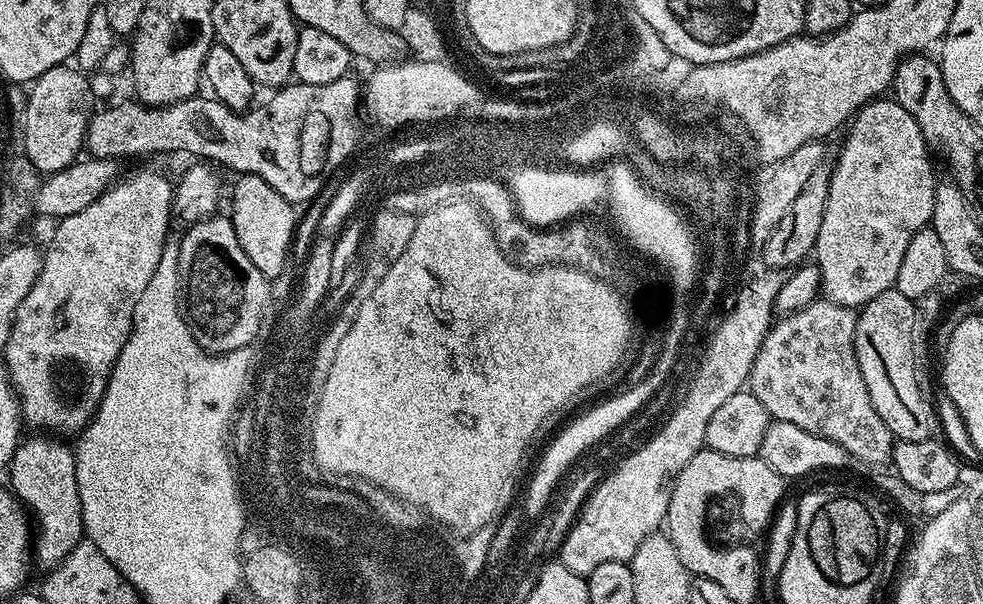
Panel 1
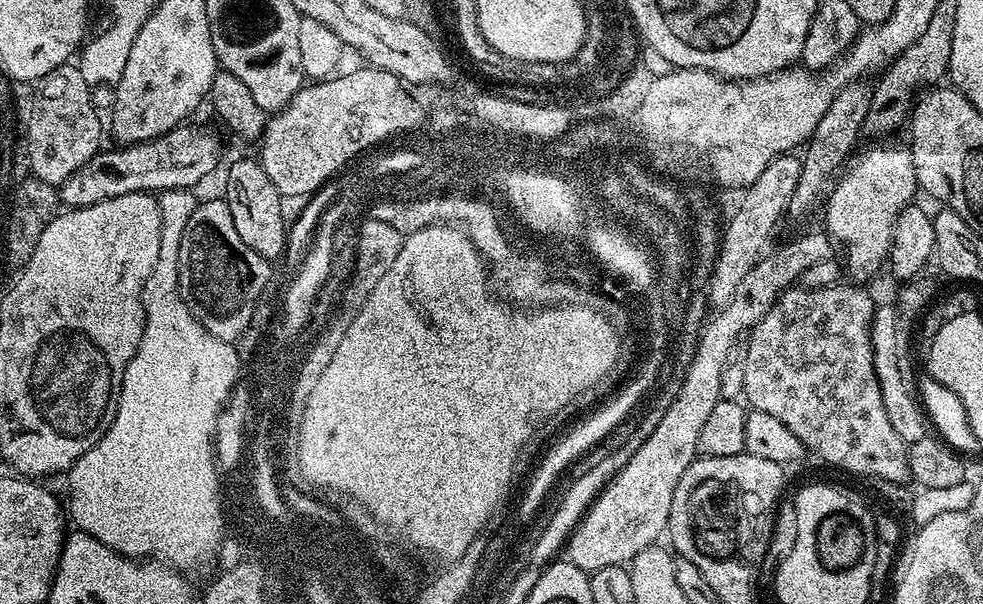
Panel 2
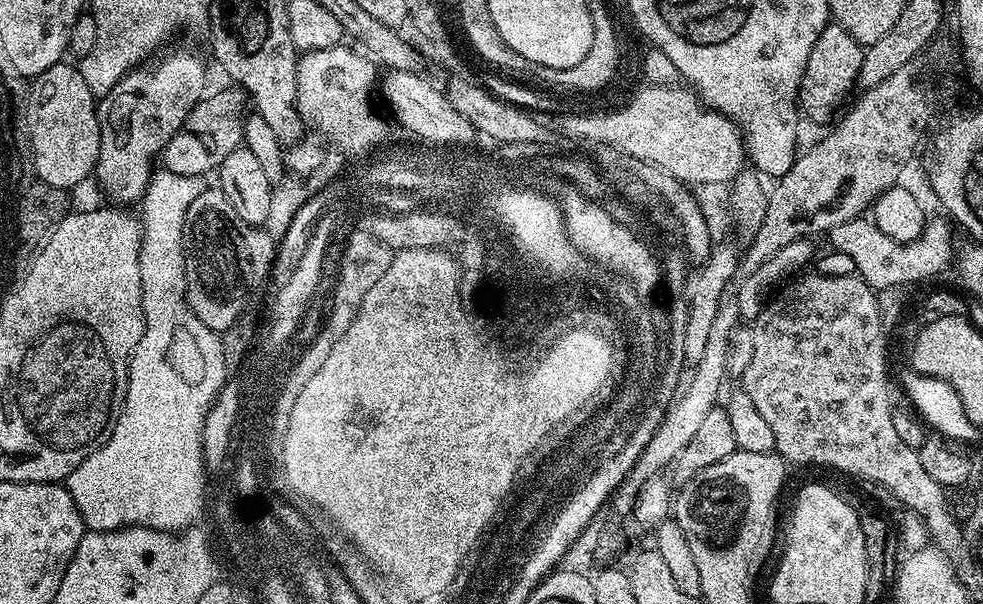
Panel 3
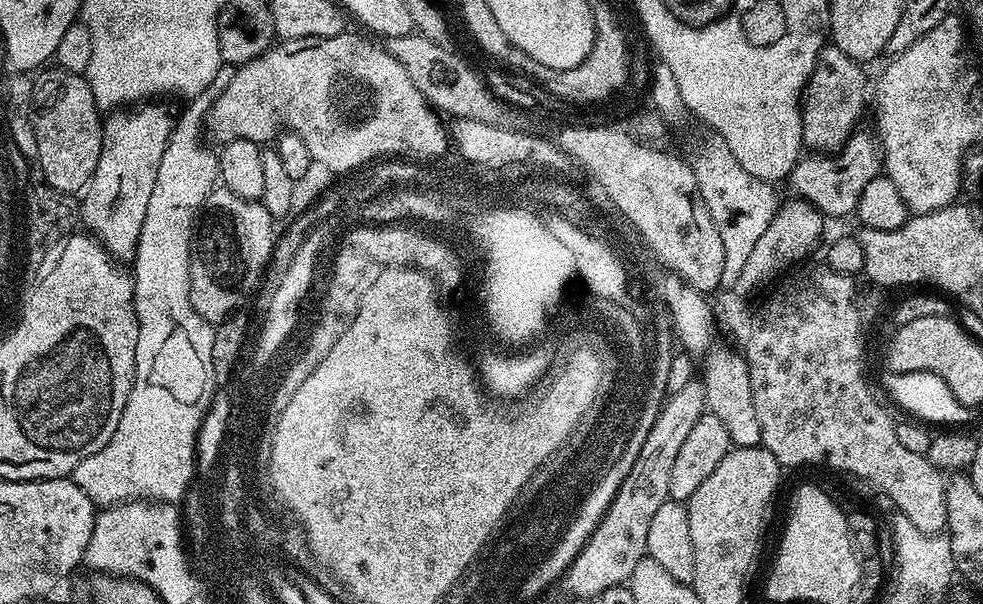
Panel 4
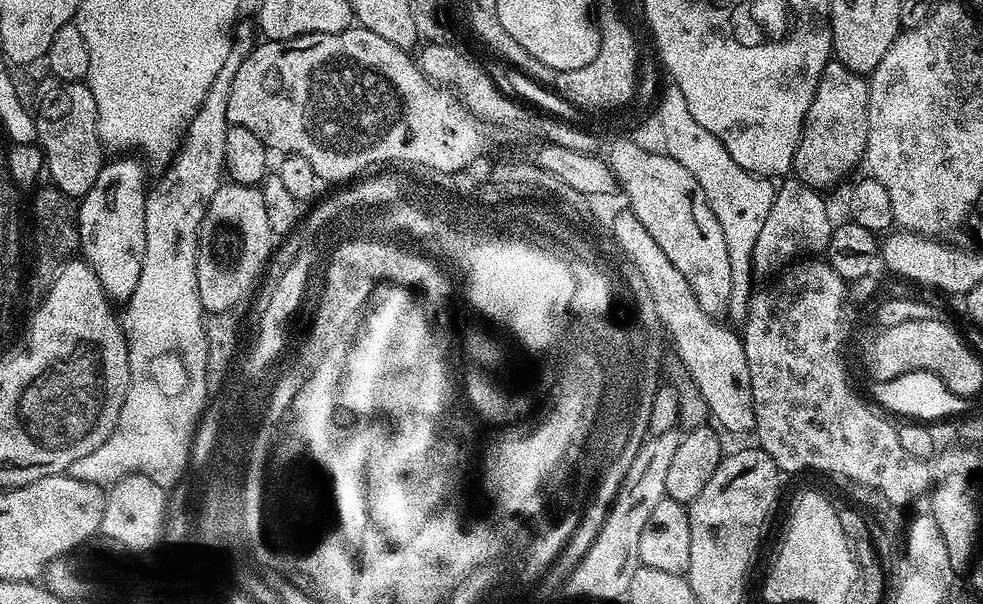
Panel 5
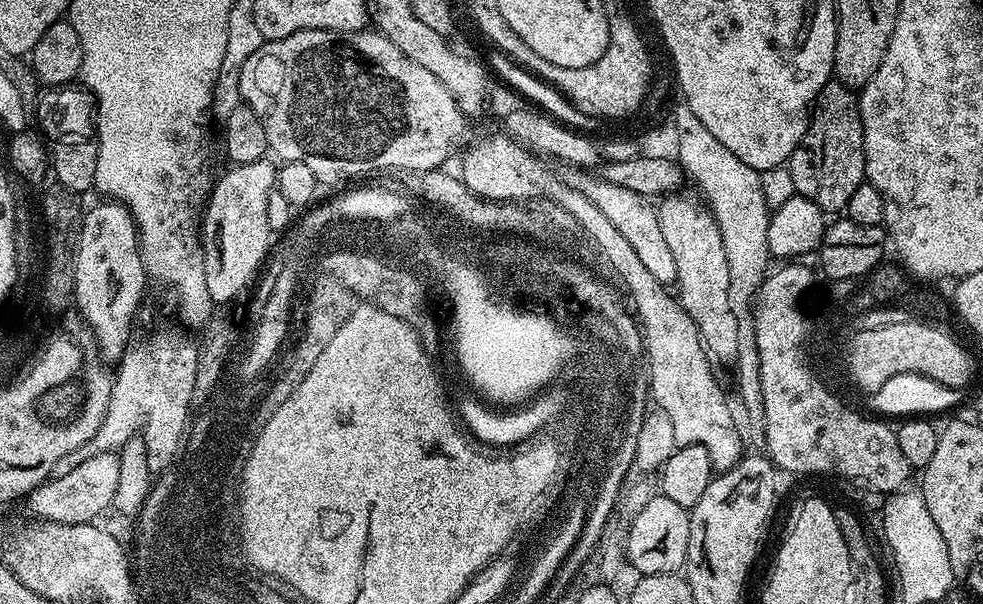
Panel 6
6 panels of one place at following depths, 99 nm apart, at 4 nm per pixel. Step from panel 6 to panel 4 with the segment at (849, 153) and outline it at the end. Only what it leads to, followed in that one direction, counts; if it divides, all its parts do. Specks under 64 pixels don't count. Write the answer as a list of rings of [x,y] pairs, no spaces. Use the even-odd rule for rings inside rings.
[[[826,46],[818,54],[814,70],[808,79],[808,85],[804,88],[800,117],[802,118],[802,138],[804,148],[816,154],[832,154],[841,149],[852,133],[857,131],[860,119],[864,116],[864,99],[869,99],[870,84],[864,81],[864,72],[861,61],[850,58],[850,54],[842,54],[834,46]]]

